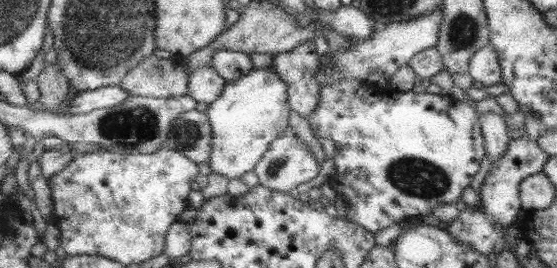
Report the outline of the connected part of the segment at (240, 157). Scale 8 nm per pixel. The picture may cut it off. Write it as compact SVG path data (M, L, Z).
M254 68L248 75L236 81L227 80L224 94L214 103L210 104L207 111L213 133L212 158L206 171L226 176L229 179L241 178L244 173L254 171L270 151L274 141L281 139L286 131L291 128L291 114L293 113L289 101L288 82L274 69Z

